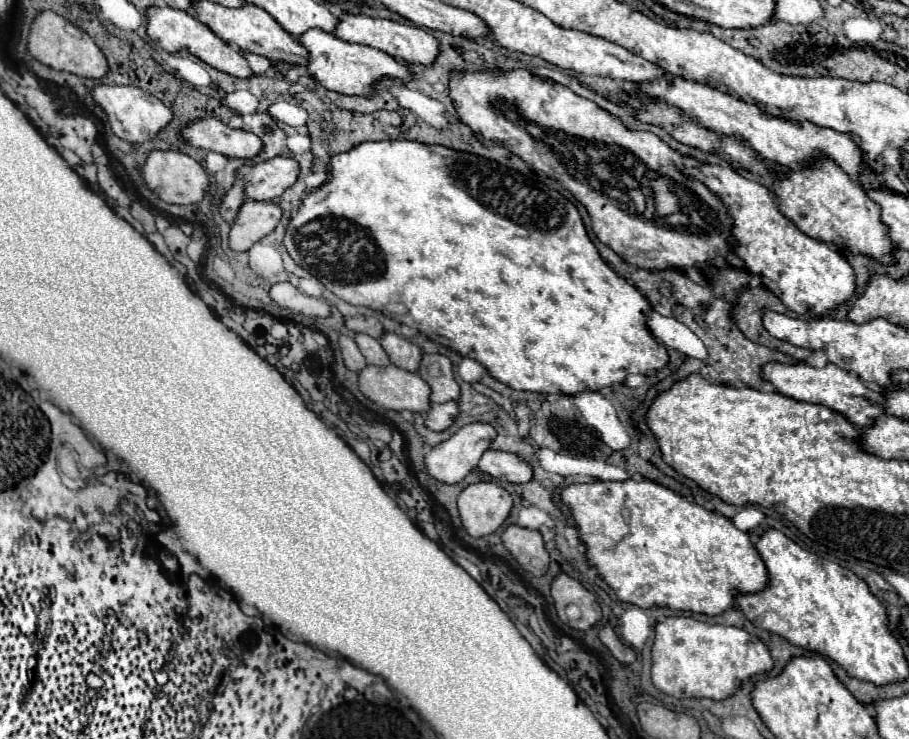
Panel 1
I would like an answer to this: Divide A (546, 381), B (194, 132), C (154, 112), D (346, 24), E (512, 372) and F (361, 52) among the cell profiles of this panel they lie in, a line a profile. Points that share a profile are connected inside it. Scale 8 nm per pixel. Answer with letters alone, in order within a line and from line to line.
A E
B
C
D
F

